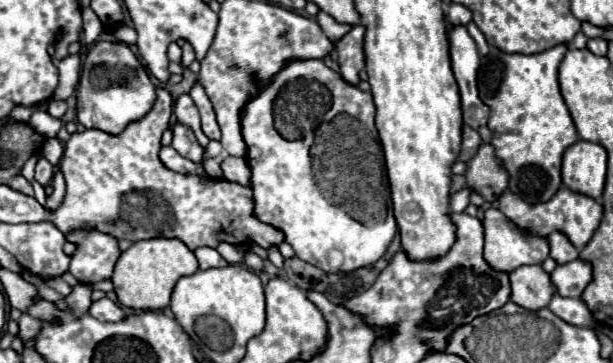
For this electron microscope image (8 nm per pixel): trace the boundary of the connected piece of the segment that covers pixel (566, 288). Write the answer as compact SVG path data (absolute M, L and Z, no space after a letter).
M576 258L568 264L556 266L556 270L550 274L550 278L552 278L552 284L556 286L556 292L560 296L580 298L584 288L592 282L594 270L592 270L590 262Z

